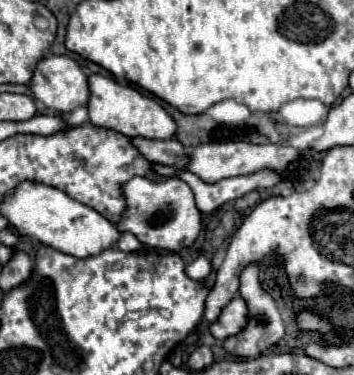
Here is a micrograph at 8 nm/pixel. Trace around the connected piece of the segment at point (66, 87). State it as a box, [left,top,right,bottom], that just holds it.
[28,55,90,113]

